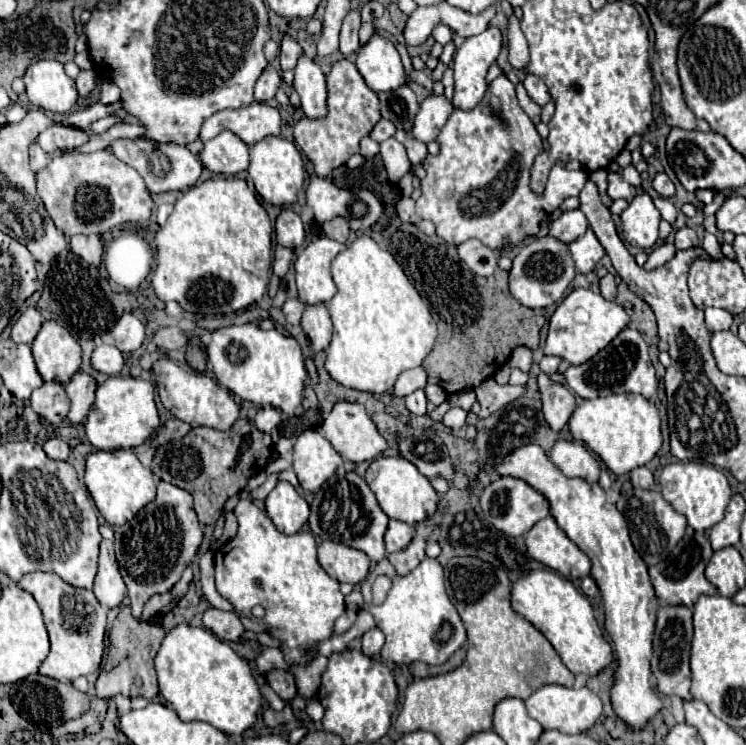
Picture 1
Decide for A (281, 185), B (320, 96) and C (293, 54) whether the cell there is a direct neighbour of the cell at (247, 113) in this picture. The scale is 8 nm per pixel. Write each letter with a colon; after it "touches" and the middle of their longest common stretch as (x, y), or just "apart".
A: touches (265, 137)
B: apart
C: apart

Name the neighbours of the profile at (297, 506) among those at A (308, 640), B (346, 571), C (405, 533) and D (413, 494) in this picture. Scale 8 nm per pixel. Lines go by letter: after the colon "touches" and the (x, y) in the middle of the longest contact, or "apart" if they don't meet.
A: touches (278, 529)
B: apart
C: apart
D: apart

